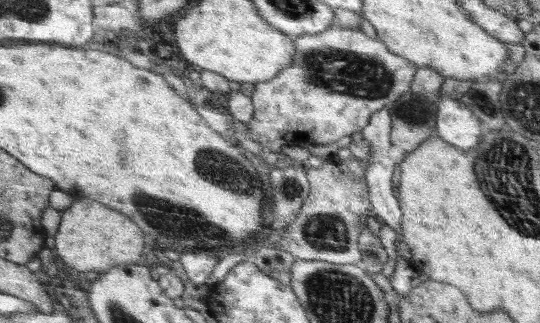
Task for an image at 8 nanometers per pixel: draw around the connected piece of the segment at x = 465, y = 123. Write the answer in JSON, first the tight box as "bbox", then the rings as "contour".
{"bbox":[434,93,484,150],"contour":[[[440,93],[434,104],[437,106],[435,135],[461,150],[479,146],[484,134],[476,114],[457,100]]]}

